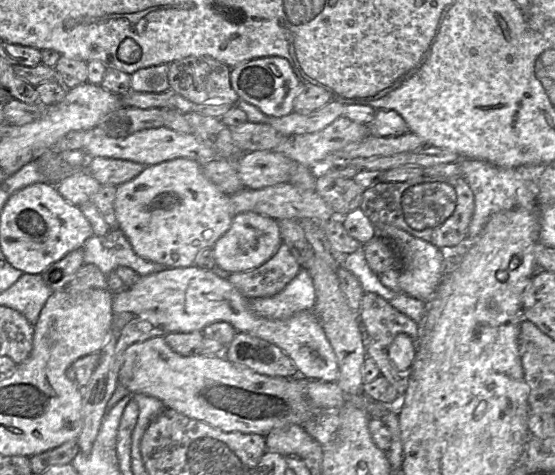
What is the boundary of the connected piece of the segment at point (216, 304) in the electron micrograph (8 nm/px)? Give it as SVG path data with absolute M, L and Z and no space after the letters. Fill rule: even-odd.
M197 266L168 268L166 270L140 276L139 280L129 289L113 293L113 320L107 340L99 354L99 363L90 381L85 387L80 387L82 395L82 429L77 439L79 450L89 453L97 437L106 415L106 406L119 384L119 372L124 362L124 352L132 344L146 341L154 337L165 337L171 333L189 333L202 331L213 322L228 322L238 332L264 339L279 346L294 362L298 374L309 380L336 382L339 367L333 348L325 335L323 326L313 310L301 311L293 316L276 320L259 315L250 308L247 300L227 279L217 276L213 271Z

